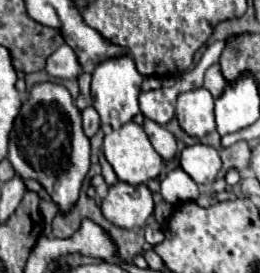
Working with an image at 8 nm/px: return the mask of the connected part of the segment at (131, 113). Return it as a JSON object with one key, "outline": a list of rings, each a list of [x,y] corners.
{"outline":[[[129,55],[117,57],[117,59],[109,59],[99,63],[93,69],[93,81],[91,81],[91,99],[93,99],[93,107],[97,109],[97,113],[101,115],[101,123],[109,125],[113,129],[133,121],[133,117],[139,113],[139,103],[137,103],[137,95],[141,91],[141,83],[143,83],[143,75],[139,75],[135,61]]]}

